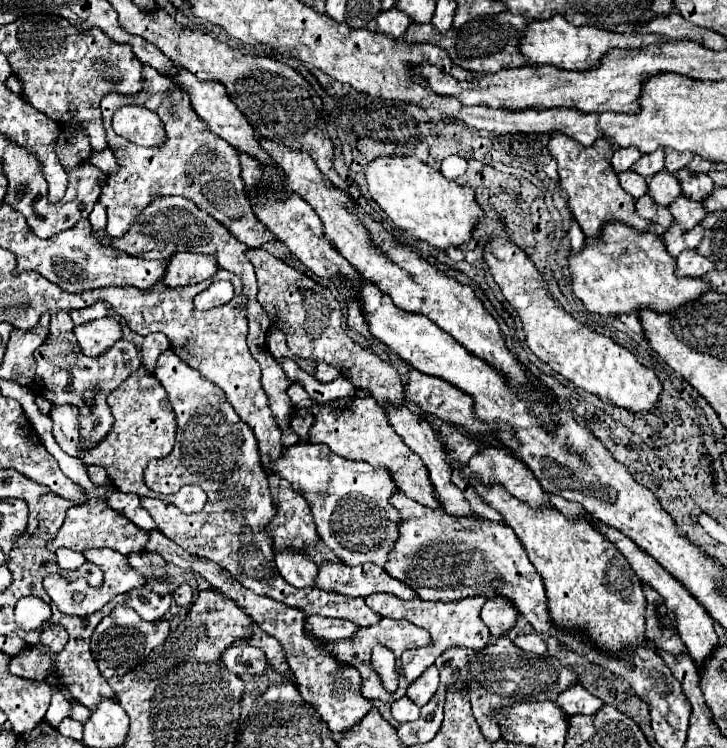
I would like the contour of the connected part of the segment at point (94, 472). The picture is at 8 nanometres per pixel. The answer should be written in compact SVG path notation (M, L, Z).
M90 466L90 468L88 468L88 476L90 476L90 480L94 482L94 486L104 486L104 484L108 484L108 476L106 476L104 468Z

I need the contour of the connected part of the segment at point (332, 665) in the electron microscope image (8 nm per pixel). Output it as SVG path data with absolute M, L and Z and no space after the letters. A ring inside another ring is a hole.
M154 530L150 534L152 536L150 536L150 542L146 546L146 552L158 552L166 562L176 564L184 570L194 570L196 574L202 574L202 578L206 578L212 588L216 588L218 592L222 592L224 596L234 600L238 606L242 606L242 610L246 610L248 616L252 616L252 622L256 622L264 632L268 632L270 636L274 636L282 644L302 698L312 708L318 710L318 714L326 720L326 724L332 732L344 732L344 730L352 728L354 724L358 724L358 720L362 720L362 716L366 716L366 712L370 712L372 702L360 694L360 684L362 684L360 674L356 672L356 668L340 664L334 656L330 656L326 650L322 650L320 648L322 642L306 636L304 612L300 612L296 608L288 608L282 602L270 600L266 596L258 596L246 588L242 588L238 584L238 580L234 580L234 576L230 576L230 572L226 572L224 568L220 568L218 564L214 564L206 558L198 558L194 554L188 554L184 548L180 548L170 538L166 538L160 530L158 532Z

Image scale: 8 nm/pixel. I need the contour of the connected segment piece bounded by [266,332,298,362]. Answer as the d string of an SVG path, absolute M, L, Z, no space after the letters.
M268 332L266 340L268 340L268 350L270 350L270 354L272 354L276 360L292 358L292 360L298 362L298 358L294 358L292 352L290 352L290 348L286 346L286 340L284 340L282 332Z

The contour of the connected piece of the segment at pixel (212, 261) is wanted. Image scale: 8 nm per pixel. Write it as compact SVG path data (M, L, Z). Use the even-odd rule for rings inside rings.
M178 252L168 260L162 284L166 288L180 288L198 284L206 278L212 278L218 272L218 262L214 256L202 256L192 252Z

